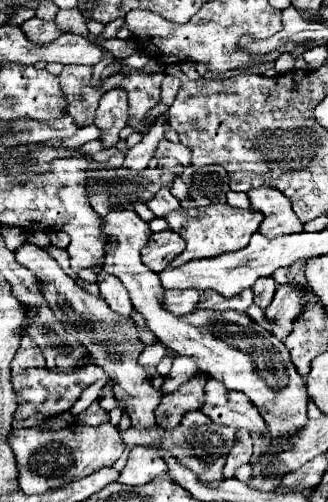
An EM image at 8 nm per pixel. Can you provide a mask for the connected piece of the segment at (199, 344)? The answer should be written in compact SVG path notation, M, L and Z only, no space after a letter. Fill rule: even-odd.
M111 246L105 254L103 270L123 282L131 296L133 308L145 318L147 328L157 336L159 342L173 348L181 356L197 356L205 374L211 374L227 388L249 396L249 400L259 408L273 438L287 438L297 432L297 428L307 424L307 404L311 398L307 394L307 384L291 364L289 350L245 312L217 312L209 308L197 308L195 312L183 316L171 314L163 308L165 290L159 282L159 276L145 268L139 252L137 256L129 256L129 252L113 252Z

